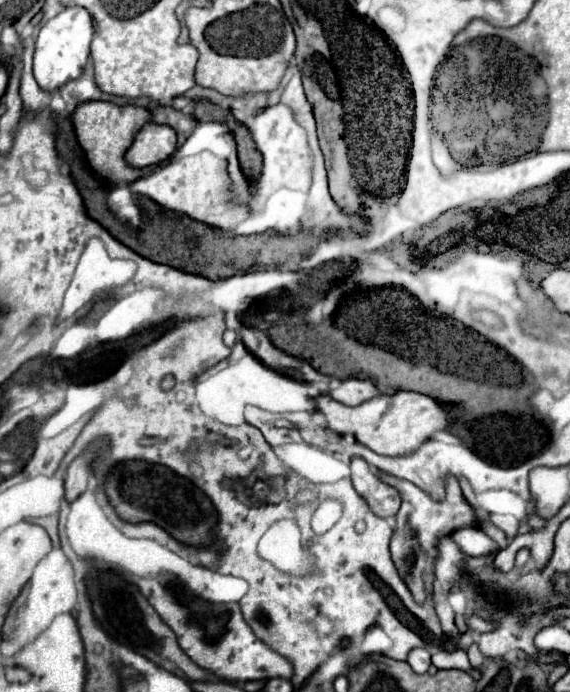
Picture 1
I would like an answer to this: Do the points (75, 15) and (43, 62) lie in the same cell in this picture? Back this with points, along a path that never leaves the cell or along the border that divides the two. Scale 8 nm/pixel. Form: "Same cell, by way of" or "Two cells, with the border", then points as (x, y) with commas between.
Same cell, by way of (65, 36)

